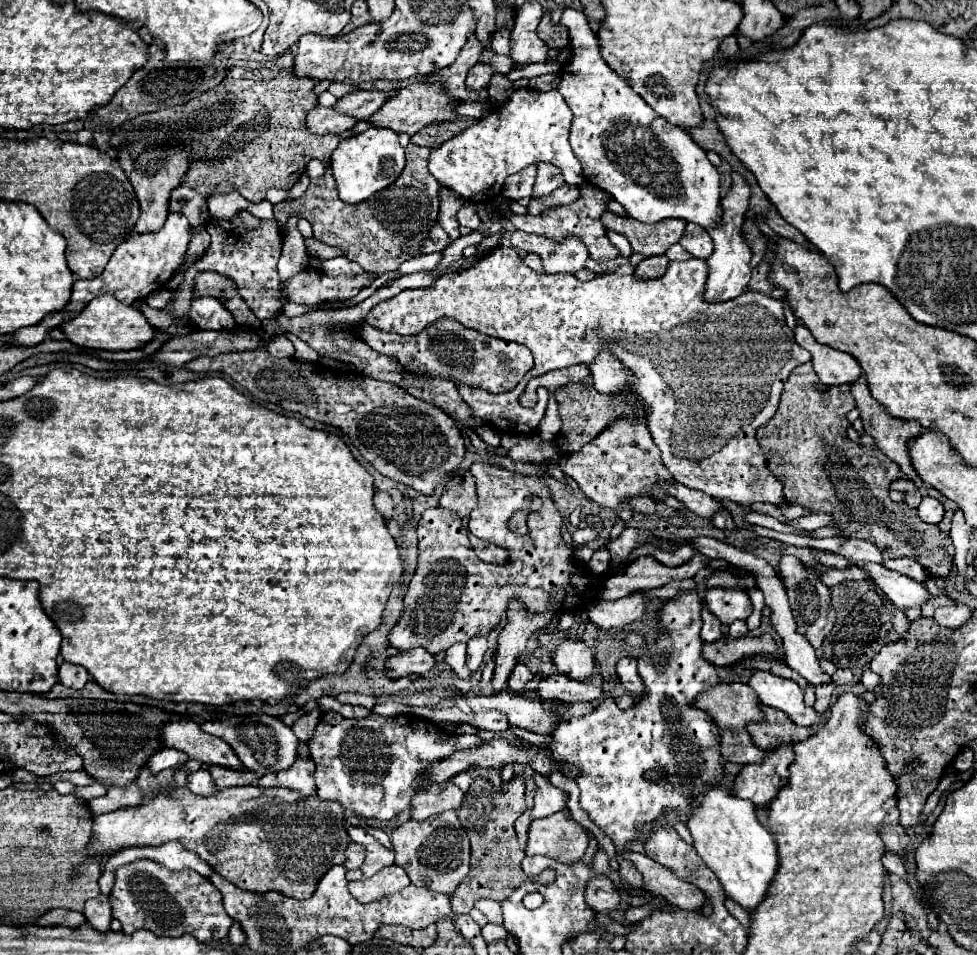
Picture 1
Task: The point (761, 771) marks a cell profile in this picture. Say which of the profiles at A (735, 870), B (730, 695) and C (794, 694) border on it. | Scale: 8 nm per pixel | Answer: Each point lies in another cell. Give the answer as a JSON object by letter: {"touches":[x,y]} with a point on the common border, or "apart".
{"A":{"touches":[744,799]},"B":"apart","C":"apart"}

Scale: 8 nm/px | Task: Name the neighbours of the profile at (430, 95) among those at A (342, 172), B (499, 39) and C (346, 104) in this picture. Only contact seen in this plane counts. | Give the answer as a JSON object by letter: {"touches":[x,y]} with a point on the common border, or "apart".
{"A":{"touches":[385,127]},"B":"apart","C":{"touches":[378,109]}}

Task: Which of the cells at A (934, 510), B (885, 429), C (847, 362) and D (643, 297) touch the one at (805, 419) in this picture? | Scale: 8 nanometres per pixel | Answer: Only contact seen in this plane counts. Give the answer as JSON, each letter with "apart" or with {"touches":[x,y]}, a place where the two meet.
{"A":{"touches":[923,520]},"B":{"touches":[852,396]},"C":{"touches":[814,371]},"D":{"touches":[768,423]}}

